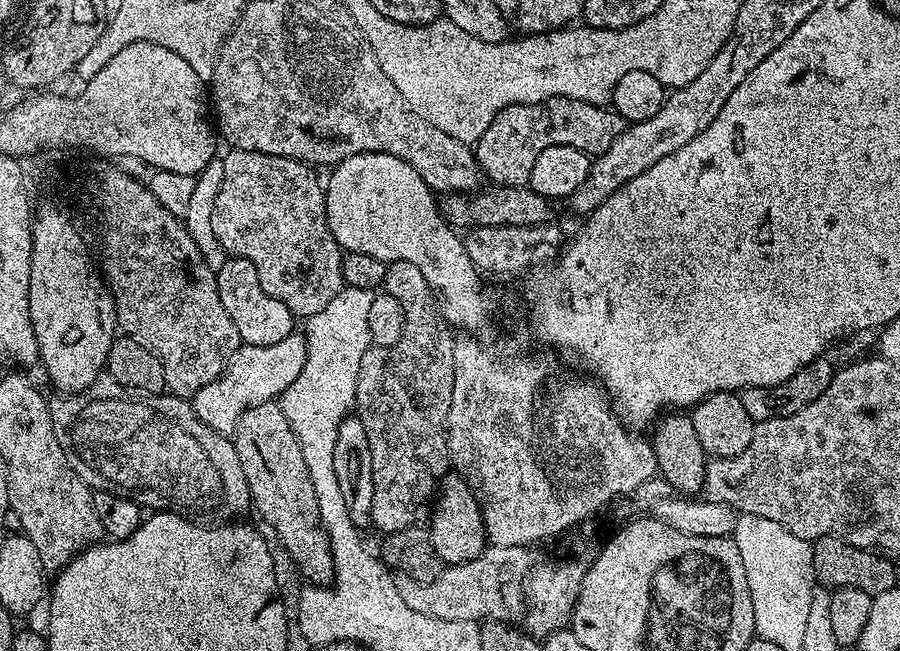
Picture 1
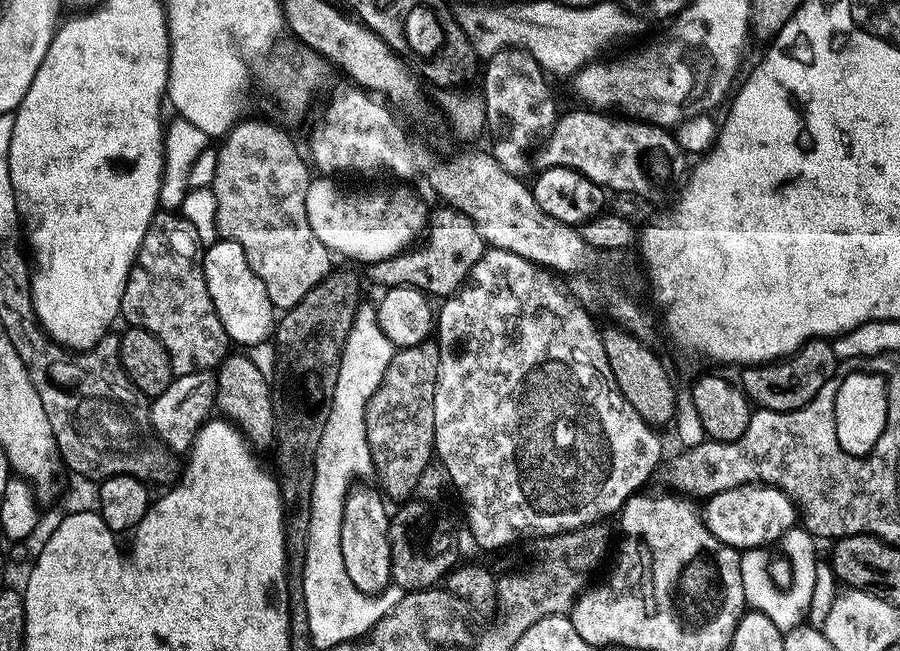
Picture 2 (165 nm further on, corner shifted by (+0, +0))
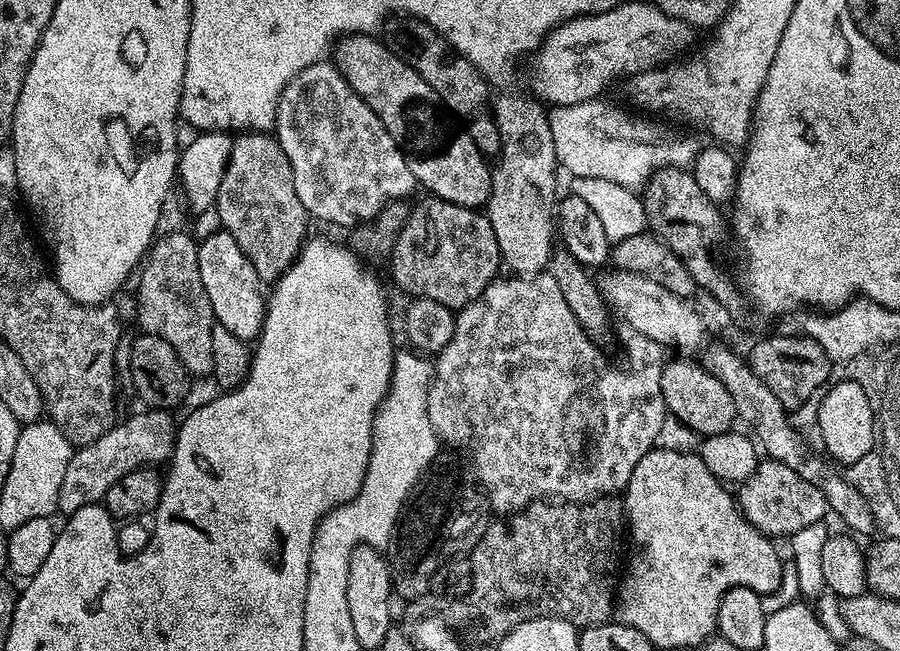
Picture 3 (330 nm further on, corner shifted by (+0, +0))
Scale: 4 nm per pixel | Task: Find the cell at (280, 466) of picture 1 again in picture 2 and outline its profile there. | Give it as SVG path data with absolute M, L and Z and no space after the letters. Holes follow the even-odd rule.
M246 356L225 357L216 372L216 402L219 415L239 428L253 449L273 447L276 439L274 388L259 366Z

